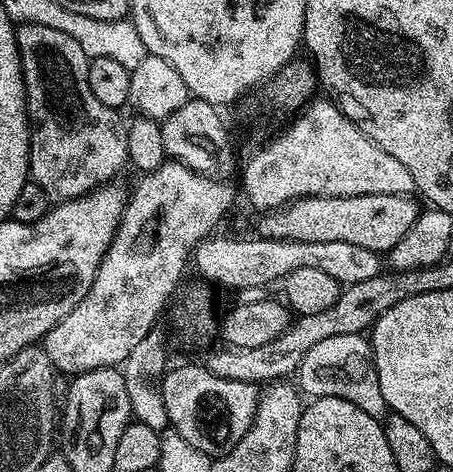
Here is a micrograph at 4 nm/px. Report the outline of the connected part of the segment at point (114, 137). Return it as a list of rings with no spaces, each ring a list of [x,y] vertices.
[[[23,22],[16,33],[29,97],[38,98],[38,107],[32,110],[30,178],[55,203],[91,194],[99,186],[113,183],[117,179],[114,177],[128,166],[128,126],[122,123],[118,110],[96,100],[88,85],[90,59],[84,48],[68,32],[44,24]]]

